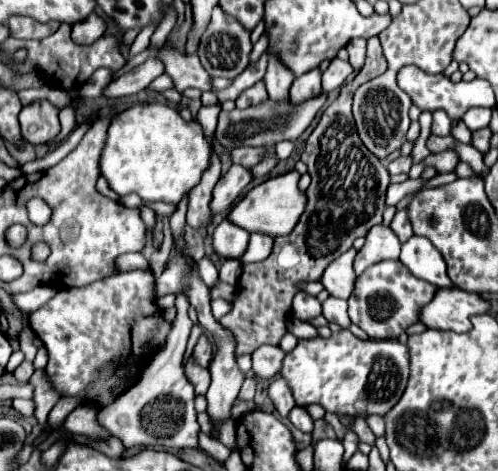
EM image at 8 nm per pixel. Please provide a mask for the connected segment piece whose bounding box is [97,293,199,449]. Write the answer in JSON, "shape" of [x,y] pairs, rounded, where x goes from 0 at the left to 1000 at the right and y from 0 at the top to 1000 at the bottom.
{"shape":[[[355,622],[351,656],[355,673],[343,686],[343,703],[335,707],[331,732],[303,758],[303,766],[287,779],[287,796],[279,809],[239,839],[227,856],[195,873],[195,894],[223,924],[239,928],[251,949],[400,949],[396,945],[396,877],[388,864],[392,830],[380,805],[371,800],[363,762],[376,737],[376,720],[388,694],[380,677],[380,635],[371,622]]]}

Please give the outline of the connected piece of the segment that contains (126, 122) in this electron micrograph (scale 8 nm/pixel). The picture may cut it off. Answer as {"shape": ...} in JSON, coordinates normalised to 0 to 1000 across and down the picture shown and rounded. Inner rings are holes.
{"shape":[[[275,219],[227,248],[199,359],[243,418],[275,410],[295,431],[359,431],[400,389],[404,363],[420,355],[420,333],[424,308],[396,257],[371,257],[351,227],[327,219]]]}

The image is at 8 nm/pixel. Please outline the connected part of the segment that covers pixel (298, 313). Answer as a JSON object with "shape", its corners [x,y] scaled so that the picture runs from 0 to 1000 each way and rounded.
{"shape":[[[596,622],[588,631],[588,669],[604,682],[616,682],[624,673],[637,673],[645,669],[645,643],[637,631],[629,626],[616,626],[616,622]]]}

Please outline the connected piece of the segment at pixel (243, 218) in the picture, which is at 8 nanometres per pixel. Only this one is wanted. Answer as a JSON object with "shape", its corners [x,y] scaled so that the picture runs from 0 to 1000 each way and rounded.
{"shape":[[[588,359],[572,372],[556,372],[556,376],[544,376],[520,389],[464,444],[456,461],[468,465],[472,478],[496,486],[500,495],[536,495],[544,503],[580,499],[588,482],[600,473],[604,456],[612,452],[612,435],[616,435],[616,414],[612,406],[600,401],[600,380],[604,372]]]}

